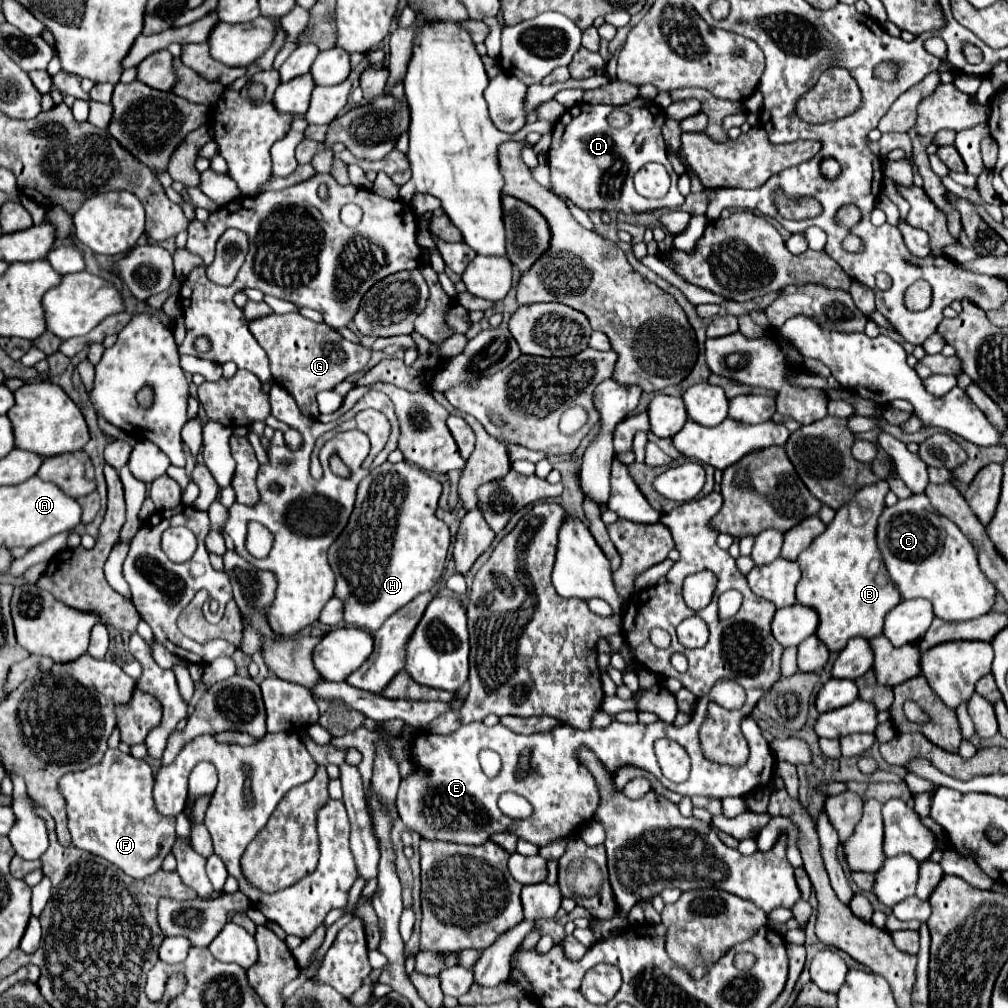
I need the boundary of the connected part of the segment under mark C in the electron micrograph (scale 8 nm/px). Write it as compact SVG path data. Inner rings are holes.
M913 495L887 507L879 517L877 541L903 599L929 599L935 617L943 621L969 621L993 609L997 589L979 569L975 547L953 521L931 507L925 495Z

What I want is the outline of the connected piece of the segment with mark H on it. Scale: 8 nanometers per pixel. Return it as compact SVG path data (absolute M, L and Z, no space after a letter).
M385 461L381 467L371 469L371 473L359 483L353 515L329 549L329 565L337 577L335 597L345 603L347 625L375 633L387 617L407 605L415 595L429 591L439 581L449 549L449 527L435 515L441 491L443 487L437 479L407 461Z

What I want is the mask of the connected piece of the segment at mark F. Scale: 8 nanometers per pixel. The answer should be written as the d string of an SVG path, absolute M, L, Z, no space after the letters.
M107 749L103 761L79 773L67 773L59 781L59 793L67 803L69 817L69 833L71 843L83 851L99 855L119 867L133 879L145 879L151 873L161 869L163 859L171 851L177 835L175 835L175 819L163 817L153 803L153 769L147 761L135 759L133 755L125 755L119 749Z

